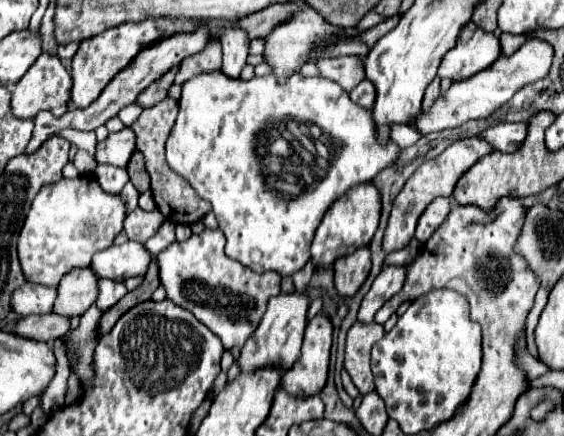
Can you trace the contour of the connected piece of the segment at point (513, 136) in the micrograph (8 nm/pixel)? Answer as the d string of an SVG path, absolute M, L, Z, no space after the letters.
M499 123L495 127L487 127L485 131L481 131L479 137L489 141L489 145L493 145L495 149L511 153L523 143L525 133L527 133L527 123Z

